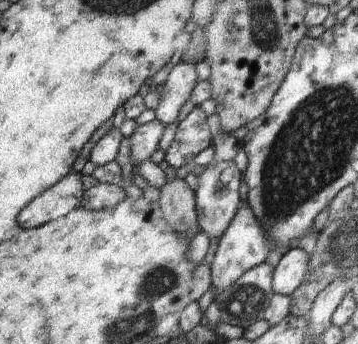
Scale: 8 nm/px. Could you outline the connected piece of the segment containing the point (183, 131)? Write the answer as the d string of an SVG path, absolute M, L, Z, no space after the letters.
M195 107L176 125L173 141L164 152L164 160L168 166L179 168L193 161L196 154L211 145L206 116Z

